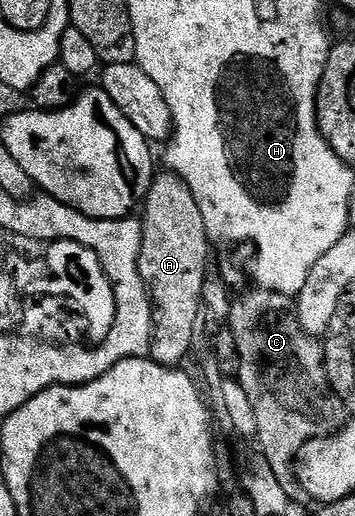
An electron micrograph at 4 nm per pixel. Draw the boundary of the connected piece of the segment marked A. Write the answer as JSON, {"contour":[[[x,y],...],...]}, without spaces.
{"contour":[[[164,170],[152,181],[147,196],[142,200],[142,223],[144,238],[140,251],[140,273],[148,295],[152,297],[152,350],[151,359],[168,368],[183,365],[183,360],[192,352],[192,343],[196,340],[196,323],[200,320],[200,303],[204,300],[204,283],[208,280],[208,244],[210,237],[202,210],[186,182],[175,172]]]}

